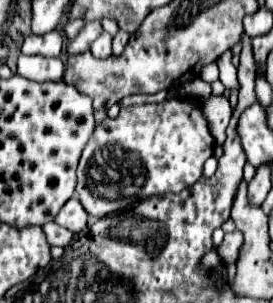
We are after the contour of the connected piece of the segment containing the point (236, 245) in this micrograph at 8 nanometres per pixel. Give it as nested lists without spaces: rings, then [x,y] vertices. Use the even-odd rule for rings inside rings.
[[[235,230],[235,232],[231,232],[231,234],[225,234],[221,246],[217,246],[217,254],[219,254],[221,262],[227,266],[227,264],[237,262],[239,248],[241,248],[241,232]]]

